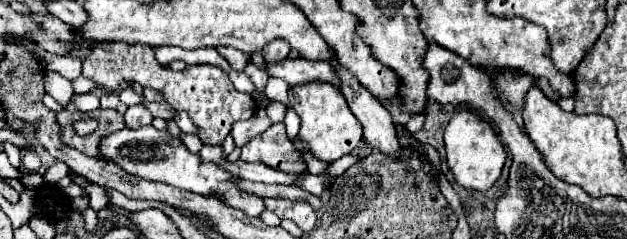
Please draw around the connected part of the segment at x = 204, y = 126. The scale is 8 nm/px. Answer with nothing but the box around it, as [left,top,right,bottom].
[82,42,256,144]

